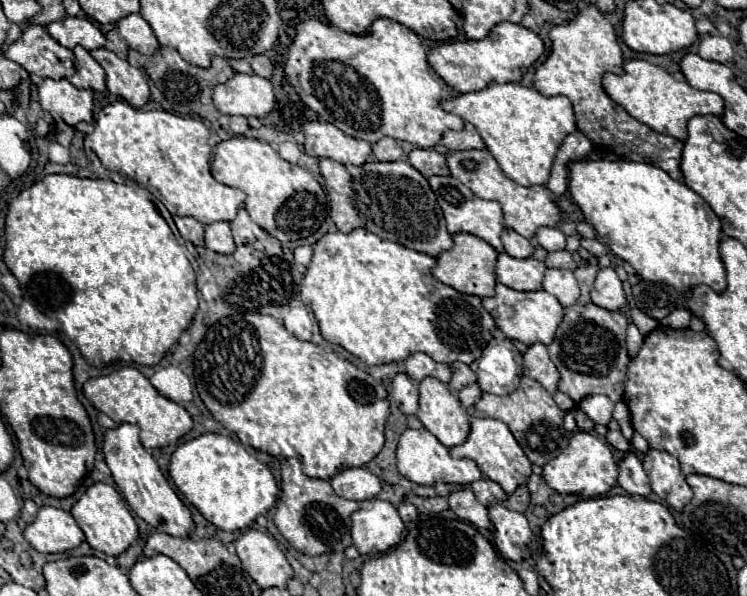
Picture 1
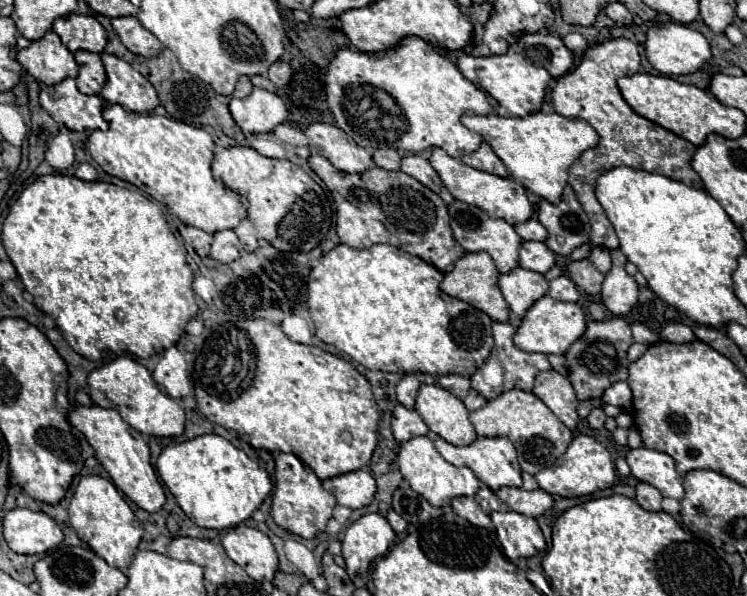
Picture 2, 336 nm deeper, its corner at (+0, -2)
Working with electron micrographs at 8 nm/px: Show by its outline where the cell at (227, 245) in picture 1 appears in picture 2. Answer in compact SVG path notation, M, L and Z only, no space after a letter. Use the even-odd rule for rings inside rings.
M225 229L213 235L213 245L211 245L211 253L209 257L217 259L219 263L233 263L239 257L239 239L235 235L235 231Z

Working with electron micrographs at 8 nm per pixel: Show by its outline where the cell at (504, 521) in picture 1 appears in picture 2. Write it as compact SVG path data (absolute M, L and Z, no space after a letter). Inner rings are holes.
M505 511L491 513L491 521L497 529L503 553L511 561L519 557L533 557L545 549L545 537L533 517L515 511Z

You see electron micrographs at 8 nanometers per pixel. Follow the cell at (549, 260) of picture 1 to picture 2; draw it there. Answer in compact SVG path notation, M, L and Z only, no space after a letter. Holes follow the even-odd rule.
M583 257L579 261L571 261L567 265L567 275L569 275L569 279L573 279L573 283L577 287L581 287L589 295L597 295L601 291L603 275L595 269L595 265L591 263L589 257Z

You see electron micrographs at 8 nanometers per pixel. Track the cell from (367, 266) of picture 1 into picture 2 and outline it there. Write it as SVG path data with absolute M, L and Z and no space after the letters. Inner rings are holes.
M335 245L325 253L309 275L307 305L315 321L317 337L335 345L355 363L393 373L431 373L431 375L465 375L471 377L491 353L491 317L455 299L439 289L443 273L417 255L409 255L393 245L371 245L367 249L353 249L349 245Z

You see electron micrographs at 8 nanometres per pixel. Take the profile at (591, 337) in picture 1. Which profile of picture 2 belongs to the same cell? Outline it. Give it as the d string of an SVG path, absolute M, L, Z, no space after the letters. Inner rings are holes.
M613 317L605 321L587 321L585 335L569 347L565 353L567 359L567 379L573 383L575 395L579 401L589 401L589 399L599 399L603 391L613 385L619 379L627 379L627 349L633 345L633 335L631 335L631 325L623 317Z

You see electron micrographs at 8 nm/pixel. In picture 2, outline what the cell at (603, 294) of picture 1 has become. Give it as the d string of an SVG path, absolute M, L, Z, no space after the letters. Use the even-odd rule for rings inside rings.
M611 249L610 255L613 257L613 267L605 275L603 289L601 289L601 301L613 315L625 315L637 303L639 287L635 279L625 271L627 259L621 250Z

